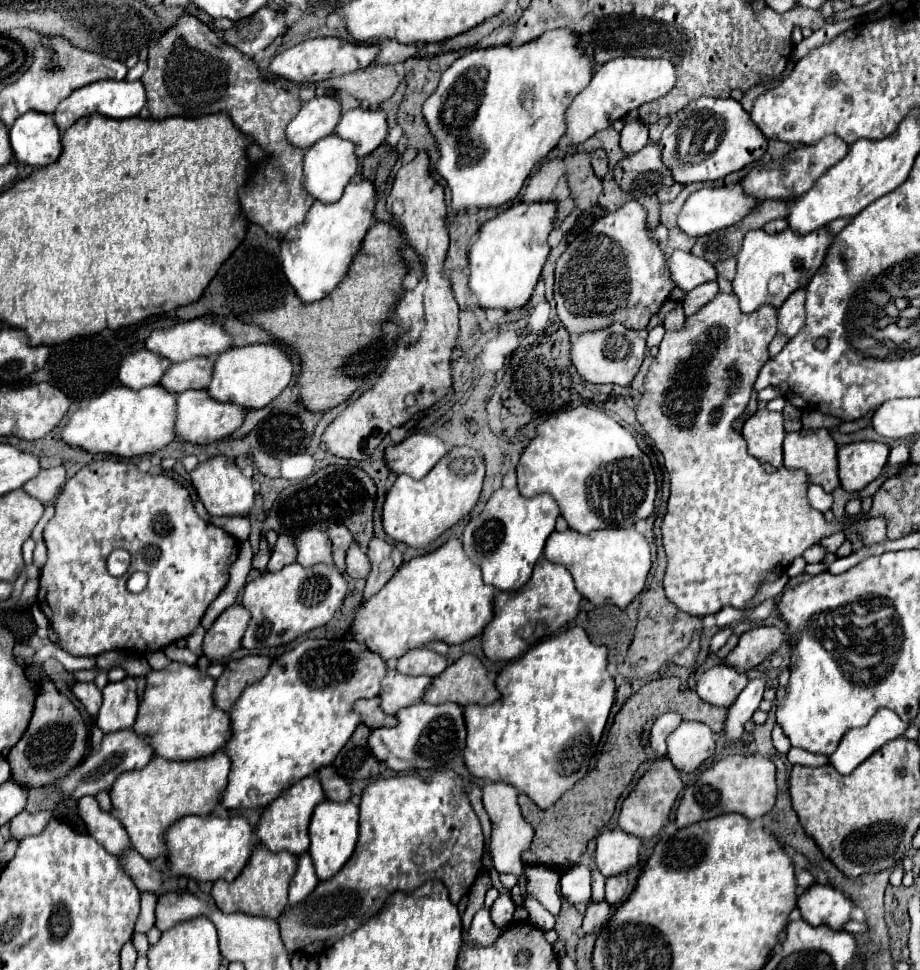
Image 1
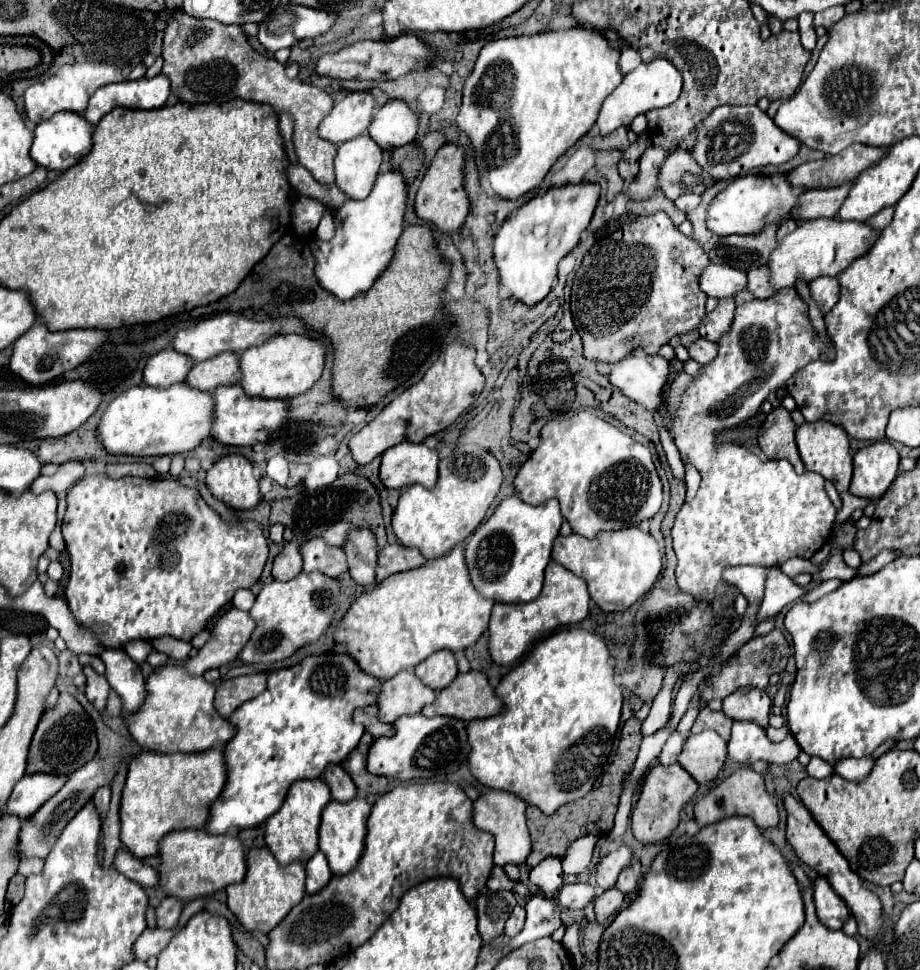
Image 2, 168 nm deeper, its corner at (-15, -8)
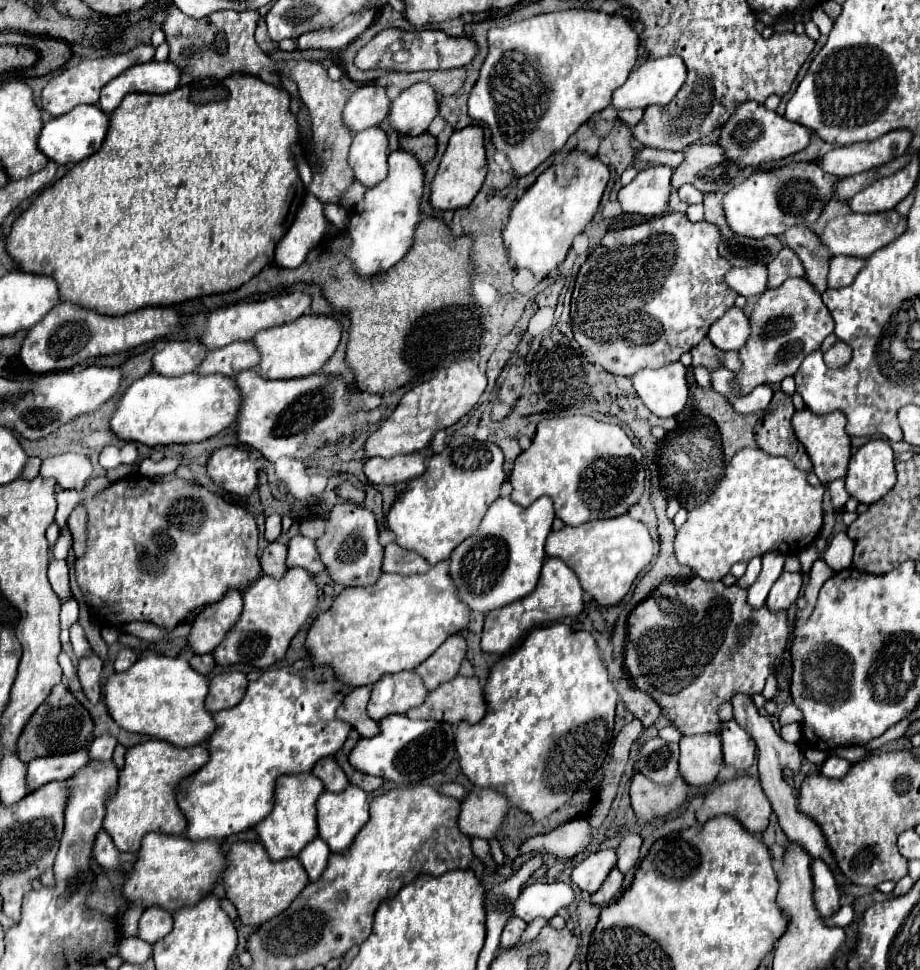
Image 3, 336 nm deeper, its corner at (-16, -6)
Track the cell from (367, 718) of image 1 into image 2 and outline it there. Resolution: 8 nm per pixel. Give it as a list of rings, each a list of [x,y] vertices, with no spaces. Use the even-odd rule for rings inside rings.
[[[367,706],[367,708],[361,708],[353,714],[353,720],[355,722],[361,722],[365,726],[365,730],[373,736],[373,738],[379,738],[379,736],[393,736],[395,734],[395,728],[391,724],[385,724],[379,720],[379,708],[377,706]]]

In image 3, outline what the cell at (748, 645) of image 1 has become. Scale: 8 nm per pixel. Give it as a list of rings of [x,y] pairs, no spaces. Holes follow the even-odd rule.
[[[700,576],[688,578],[688,582],[662,582],[652,594],[636,606],[628,616],[628,636],[624,646],[624,666],[628,678],[638,690],[644,690],[662,710],[662,714],[676,726],[684,736],[718,732],[716,722],[718,708],[738,692],[760,694],[768,674],[776,672],[772,666],[788,640],[788,618],[786,612],[770,612],[768,606],[752,608],[746,602],[748,590],[738,584],[726,586],[722,580],[708,582]]]

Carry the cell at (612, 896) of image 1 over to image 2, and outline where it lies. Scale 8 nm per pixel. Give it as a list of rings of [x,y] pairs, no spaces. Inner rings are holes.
[[[635,858],[633,860],[633,864],[629,866],[629,868],[625,868],[623,870],[623,876],[619,876],[619,880],[617,880],[617,886],[615,888],[619,888],[623,894],[633,894],[635,890],[637,890],[637,878],[639,878],[639,860]]]

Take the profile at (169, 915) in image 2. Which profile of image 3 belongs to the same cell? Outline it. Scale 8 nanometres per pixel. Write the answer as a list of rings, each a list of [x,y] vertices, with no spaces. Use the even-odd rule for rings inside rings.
[[[158,906],[146,908],[144,914],[140,916],[138,938],[148,944],[154,944],[156,940],[164,938],[170,930],[172,930],[172,914]]]

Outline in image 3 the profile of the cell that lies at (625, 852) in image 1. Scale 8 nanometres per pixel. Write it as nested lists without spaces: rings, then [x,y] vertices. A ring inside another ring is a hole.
[[[616,850],[594,852],[572,870],[570,874],[572,884],[576,884],[582,892],[594,894],[602,886],[614,864],[616,864]]]

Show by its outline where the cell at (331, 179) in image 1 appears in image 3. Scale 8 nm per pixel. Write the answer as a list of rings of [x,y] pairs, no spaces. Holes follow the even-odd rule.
[[[380,126],[356,132],[350,146],[350,166],[354,178],[372,188],[388,174],[388,136]]]

